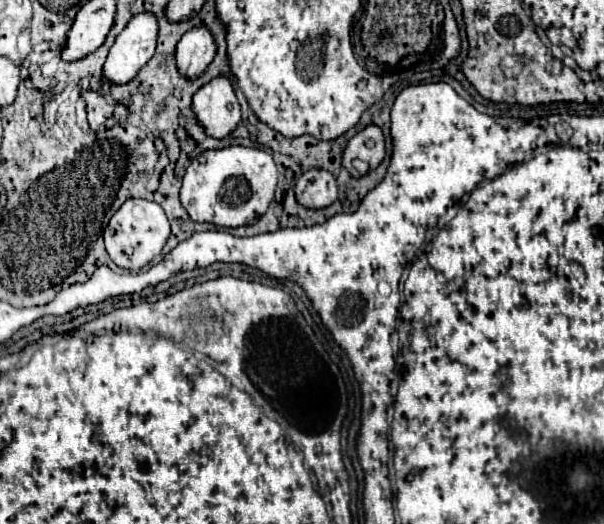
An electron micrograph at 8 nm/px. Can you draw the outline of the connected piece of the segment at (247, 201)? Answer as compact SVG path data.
M227 146L221 150L207 150L189 164L183 176L181 204L195 222L239 228L255 224L267 212L275 196L275 186L277 168L271 154L259 148Z

